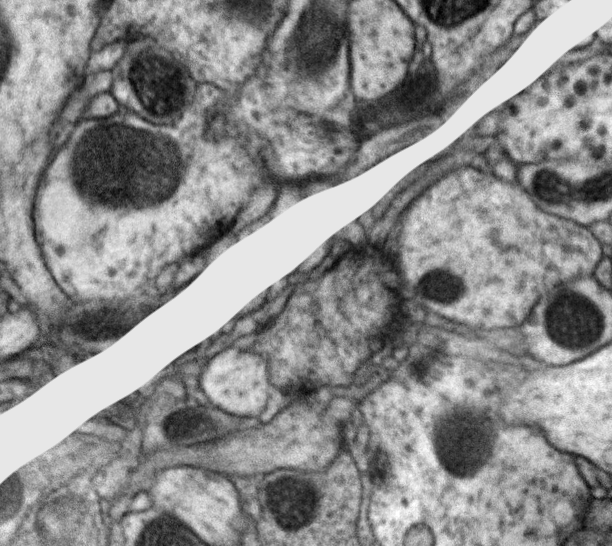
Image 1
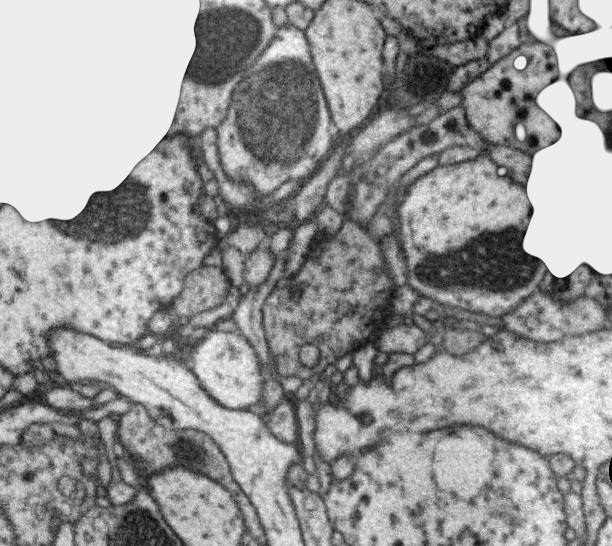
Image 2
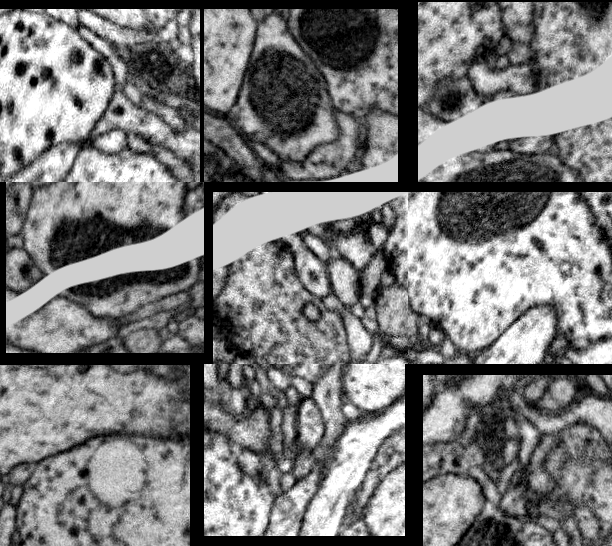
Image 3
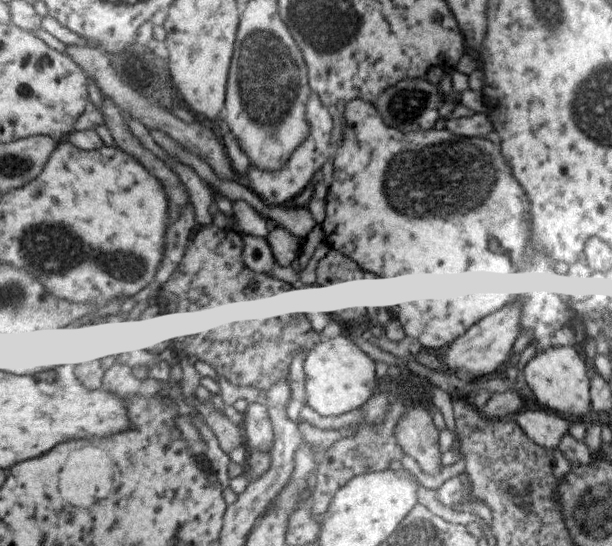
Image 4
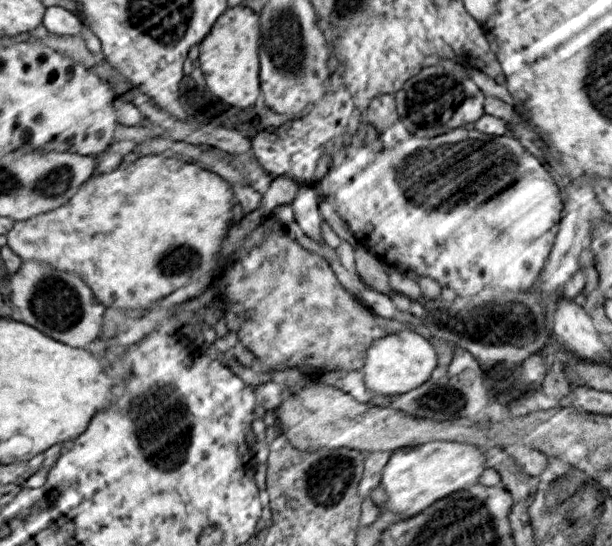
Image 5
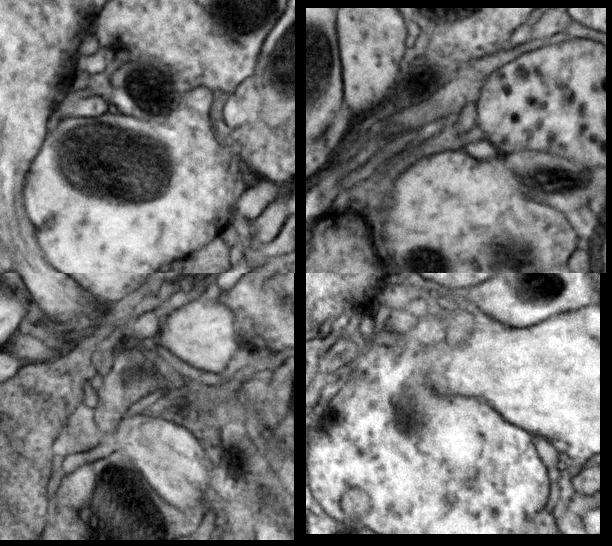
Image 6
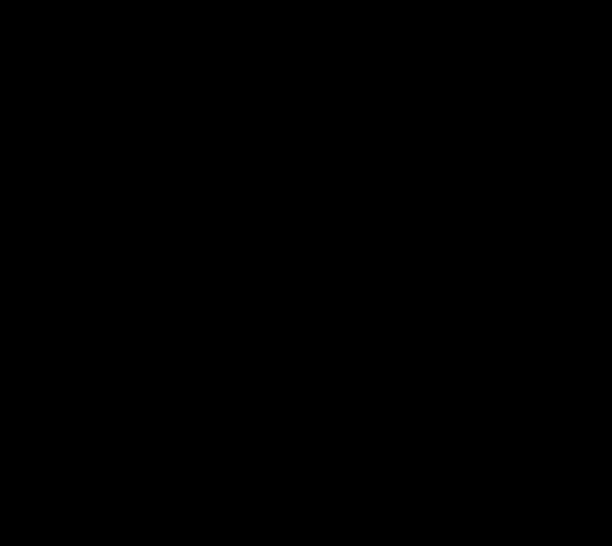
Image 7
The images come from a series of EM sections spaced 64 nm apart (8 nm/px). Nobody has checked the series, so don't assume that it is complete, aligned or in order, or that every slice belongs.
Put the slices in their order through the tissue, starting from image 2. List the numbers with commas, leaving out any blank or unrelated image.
2, 3, 4, 6, 1, 5

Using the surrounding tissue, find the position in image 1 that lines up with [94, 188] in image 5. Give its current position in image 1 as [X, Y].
[513, 197]

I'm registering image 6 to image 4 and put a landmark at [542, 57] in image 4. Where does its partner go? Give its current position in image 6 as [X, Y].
[18, 31]

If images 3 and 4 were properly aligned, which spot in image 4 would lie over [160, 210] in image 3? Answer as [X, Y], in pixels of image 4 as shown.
[131, 239]

